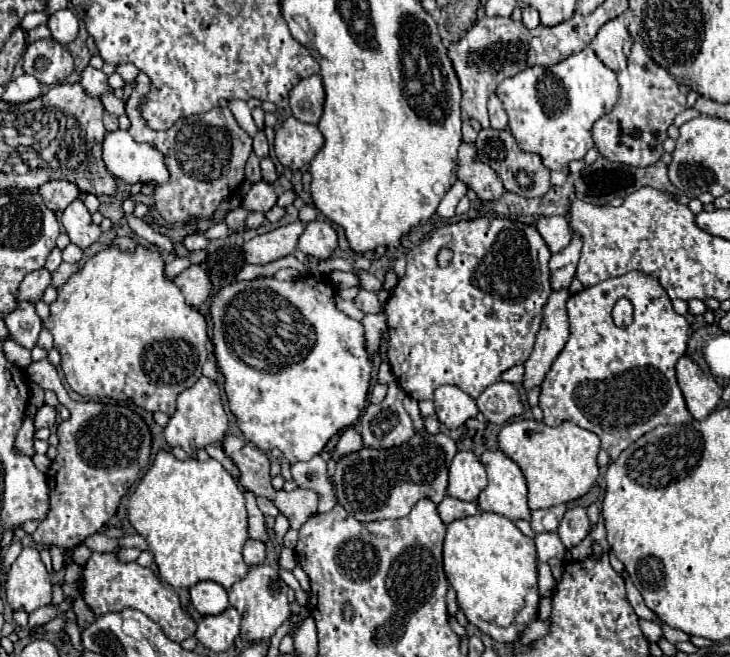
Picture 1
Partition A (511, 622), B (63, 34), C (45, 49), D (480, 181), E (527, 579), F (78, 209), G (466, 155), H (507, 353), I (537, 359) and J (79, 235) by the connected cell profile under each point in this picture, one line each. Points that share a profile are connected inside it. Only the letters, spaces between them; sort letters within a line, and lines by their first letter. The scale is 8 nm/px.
A E
B
C
D G
F J
H
I

